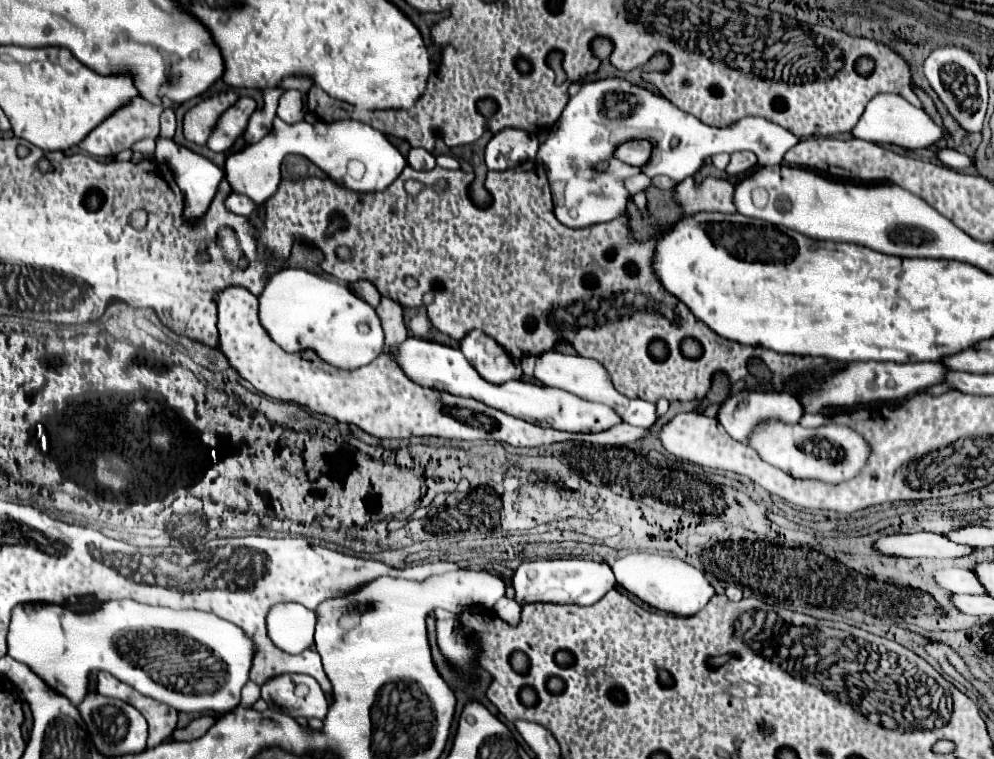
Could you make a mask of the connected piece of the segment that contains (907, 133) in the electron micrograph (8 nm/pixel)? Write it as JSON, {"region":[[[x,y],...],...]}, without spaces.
{"region":[[[881,92],[869,100],[863,116],[859,118],[859,122],[851,134],[855,138],[867,140],[867,142],[895,144],[895,146],[901,146],[907,150],[919,150],[919,148],[929,148],[929,146],[937,144],[939,140],[943,140],[947,136],[947,130],[943,126],[937,126],[925,110],[915,108],[903,96]]]}

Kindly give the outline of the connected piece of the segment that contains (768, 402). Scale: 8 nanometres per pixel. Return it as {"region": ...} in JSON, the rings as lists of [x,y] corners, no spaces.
{"region":[[[739,392],[733,398],[729,398],[725,402],[725,406],[721,406],[717,410],[717,420],[725,426],[725,430],[737,438],[737,442],[747,444],[747,436],[753,432],[753,428],[759,422],[767,422],[767,420],[781,420],[781,422],[799,422],[803,416],[803,406],[799,404],[797,396],[789,394],[789,392]]]}

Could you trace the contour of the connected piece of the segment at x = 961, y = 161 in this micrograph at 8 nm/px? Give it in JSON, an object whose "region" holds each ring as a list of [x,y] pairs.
{"region":[[[945,148],[945,150],[939,150],[939,160],[949,166],[949,168],[955,168],[955,170],[967,170],[973,160],[967,156],[967,154],[961,154],[957,150],[951,150],[951,148]]]}

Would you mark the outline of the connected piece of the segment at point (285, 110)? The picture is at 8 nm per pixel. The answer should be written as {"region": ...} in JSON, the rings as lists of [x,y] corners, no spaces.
{"region":[[[288,89],[279,99],[276,115],[285,122],[303,120],[306,114],[305,96],[298,90]]]}

